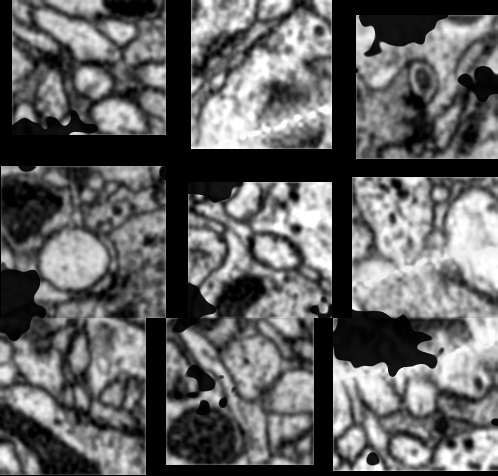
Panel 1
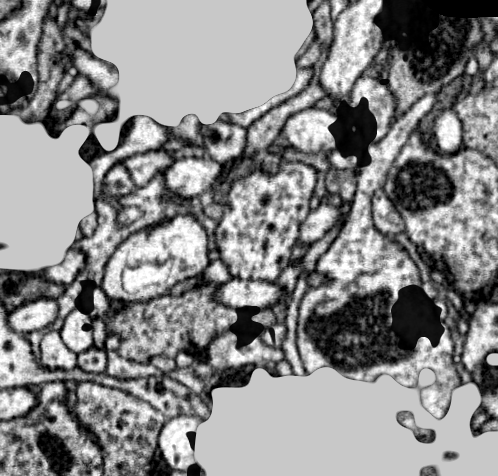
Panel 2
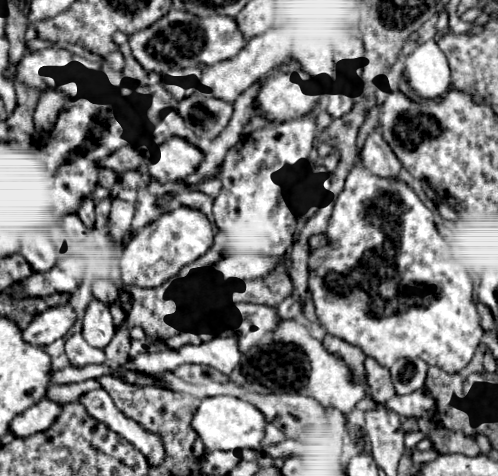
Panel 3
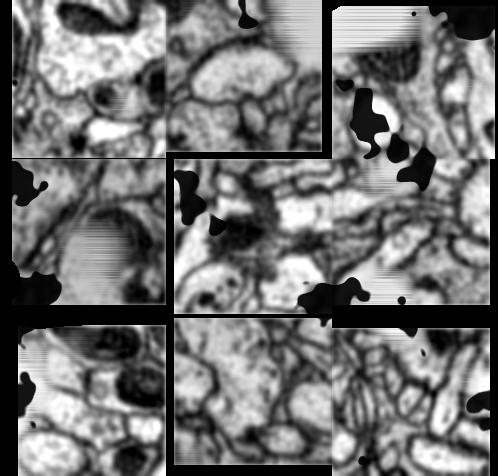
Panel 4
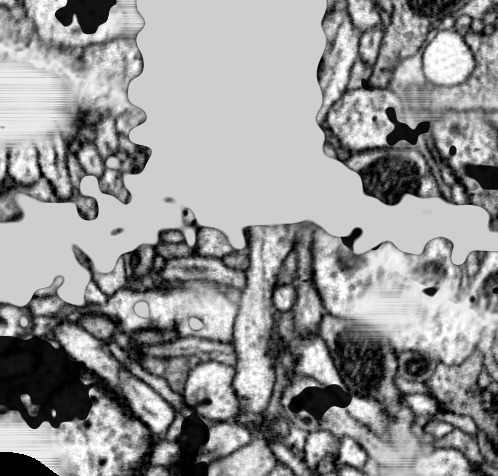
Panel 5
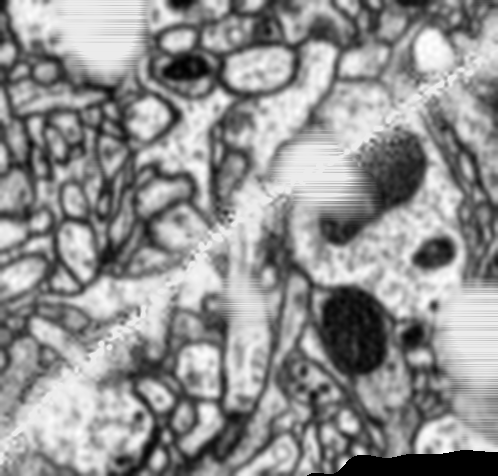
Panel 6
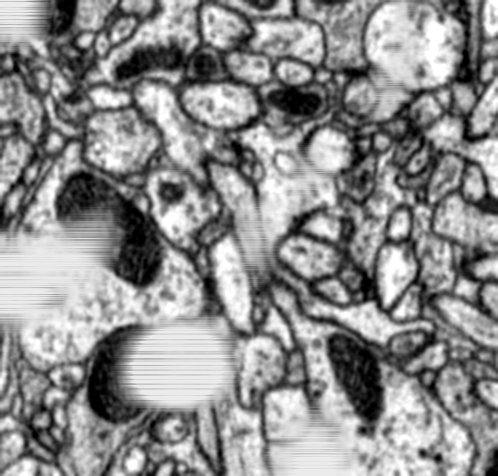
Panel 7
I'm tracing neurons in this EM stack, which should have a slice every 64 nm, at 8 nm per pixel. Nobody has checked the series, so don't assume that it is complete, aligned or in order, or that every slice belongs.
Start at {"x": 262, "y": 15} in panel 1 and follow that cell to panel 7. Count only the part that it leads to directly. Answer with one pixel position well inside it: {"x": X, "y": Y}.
{"x": 118, "y": 142}

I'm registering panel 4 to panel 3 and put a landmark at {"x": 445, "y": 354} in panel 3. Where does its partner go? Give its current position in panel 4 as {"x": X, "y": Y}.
{"x": 68, "y": 82}

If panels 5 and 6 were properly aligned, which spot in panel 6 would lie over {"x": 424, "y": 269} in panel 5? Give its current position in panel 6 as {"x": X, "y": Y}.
{"x": 436, "y": 244}

